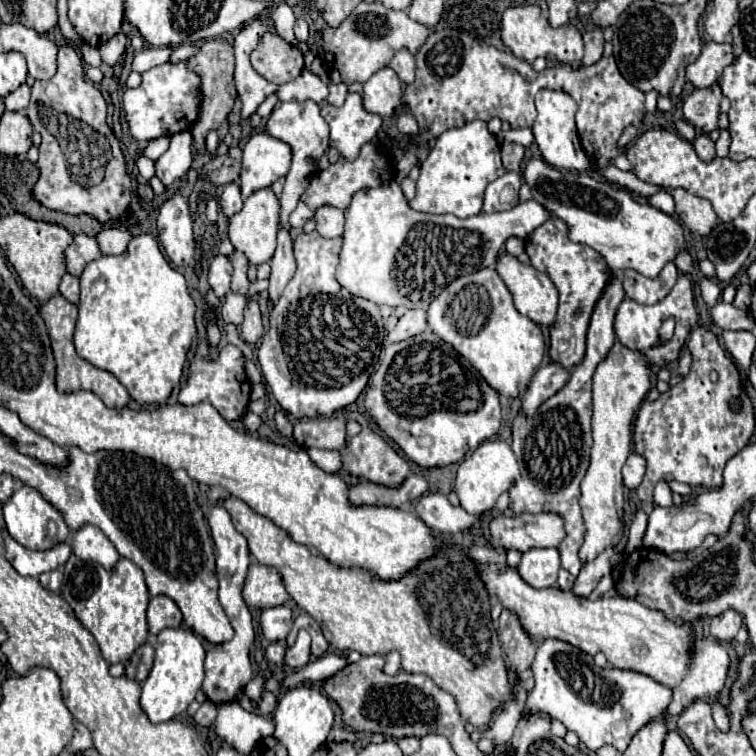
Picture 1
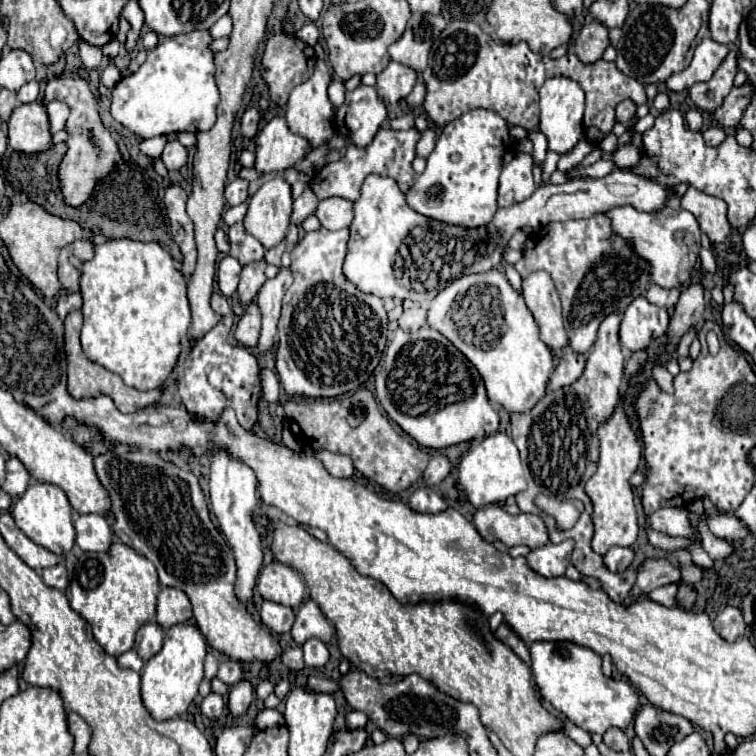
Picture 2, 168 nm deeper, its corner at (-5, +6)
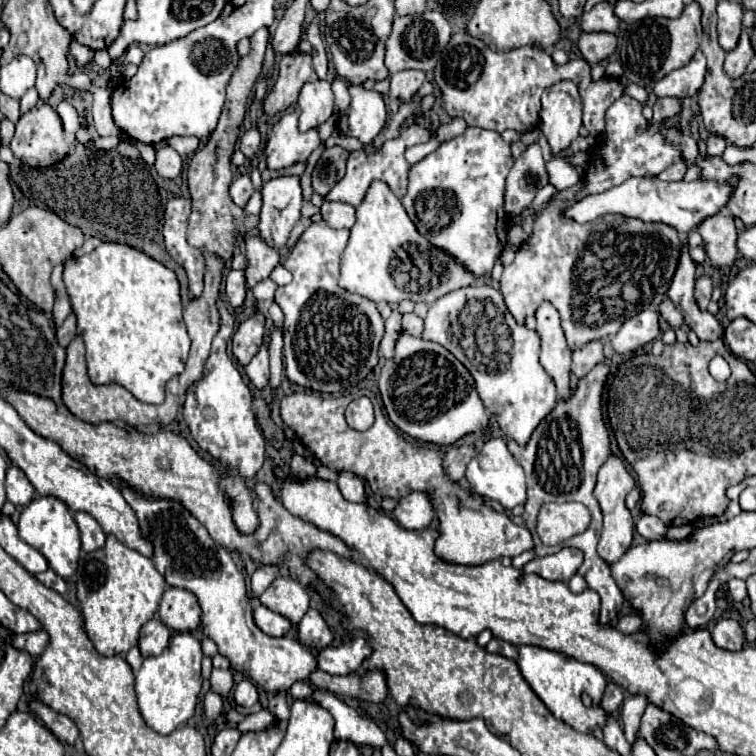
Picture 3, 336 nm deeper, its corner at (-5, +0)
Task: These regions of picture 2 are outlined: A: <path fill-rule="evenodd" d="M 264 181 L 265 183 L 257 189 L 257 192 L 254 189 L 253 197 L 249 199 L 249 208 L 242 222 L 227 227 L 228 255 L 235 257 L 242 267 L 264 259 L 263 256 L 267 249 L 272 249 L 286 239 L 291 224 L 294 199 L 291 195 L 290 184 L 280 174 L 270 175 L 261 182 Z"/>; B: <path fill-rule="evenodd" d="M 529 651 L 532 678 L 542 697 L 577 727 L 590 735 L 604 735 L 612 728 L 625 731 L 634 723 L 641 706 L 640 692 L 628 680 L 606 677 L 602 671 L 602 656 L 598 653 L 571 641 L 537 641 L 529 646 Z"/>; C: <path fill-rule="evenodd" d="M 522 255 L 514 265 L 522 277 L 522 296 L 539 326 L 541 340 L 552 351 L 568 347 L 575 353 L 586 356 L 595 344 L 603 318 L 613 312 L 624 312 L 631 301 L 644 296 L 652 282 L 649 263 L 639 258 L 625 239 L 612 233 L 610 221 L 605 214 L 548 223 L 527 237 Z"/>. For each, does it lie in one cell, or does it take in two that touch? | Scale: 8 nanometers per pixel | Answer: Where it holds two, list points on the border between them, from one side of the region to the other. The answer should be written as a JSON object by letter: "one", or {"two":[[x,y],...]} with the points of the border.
{"A":{"two":[[242,222],[243,227],[266,249]]},"B":"one","C":{"two":[[522,278],[537,269],[550,276],[561,305],[567,346]]}}

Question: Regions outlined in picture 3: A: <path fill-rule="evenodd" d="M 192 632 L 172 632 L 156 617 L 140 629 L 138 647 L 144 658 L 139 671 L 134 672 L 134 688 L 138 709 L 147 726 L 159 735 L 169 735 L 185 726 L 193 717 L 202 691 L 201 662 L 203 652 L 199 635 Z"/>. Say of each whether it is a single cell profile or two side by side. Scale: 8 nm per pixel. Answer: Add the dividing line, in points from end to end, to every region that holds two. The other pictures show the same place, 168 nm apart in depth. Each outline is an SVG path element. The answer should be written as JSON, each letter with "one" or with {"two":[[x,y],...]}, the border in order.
{"A":{"two":[[173,633],[169,637],[166,647],[159,654],[143,657]]}}

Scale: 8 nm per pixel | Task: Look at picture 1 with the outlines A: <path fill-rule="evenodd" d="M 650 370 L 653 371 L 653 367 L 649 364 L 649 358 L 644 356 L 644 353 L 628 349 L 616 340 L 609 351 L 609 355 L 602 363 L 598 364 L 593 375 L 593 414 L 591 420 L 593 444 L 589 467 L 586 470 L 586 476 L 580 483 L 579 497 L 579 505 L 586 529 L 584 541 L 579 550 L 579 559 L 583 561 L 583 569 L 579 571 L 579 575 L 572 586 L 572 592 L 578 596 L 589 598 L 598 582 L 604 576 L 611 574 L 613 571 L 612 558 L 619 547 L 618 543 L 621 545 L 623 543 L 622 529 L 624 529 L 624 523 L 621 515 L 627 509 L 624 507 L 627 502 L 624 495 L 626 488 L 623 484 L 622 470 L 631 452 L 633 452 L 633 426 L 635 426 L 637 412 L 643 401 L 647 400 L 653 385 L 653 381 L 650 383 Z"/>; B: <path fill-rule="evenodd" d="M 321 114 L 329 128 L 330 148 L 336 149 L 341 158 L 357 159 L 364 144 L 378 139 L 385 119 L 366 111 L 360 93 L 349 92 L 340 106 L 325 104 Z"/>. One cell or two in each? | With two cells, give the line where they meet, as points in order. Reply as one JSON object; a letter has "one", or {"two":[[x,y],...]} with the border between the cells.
{"A":{"two":[[616,549],[608,546],[591,561],[583,564]]},"B":"one"}

